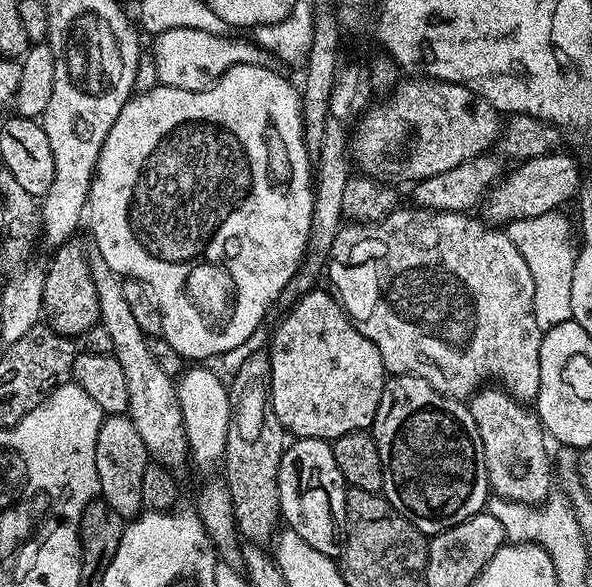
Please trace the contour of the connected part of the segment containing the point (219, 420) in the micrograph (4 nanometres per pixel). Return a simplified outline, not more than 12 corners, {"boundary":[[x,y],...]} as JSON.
{"boundary":[[205,365],[176,382],[186,448],[214,466],[226,456],[230,392]]}

